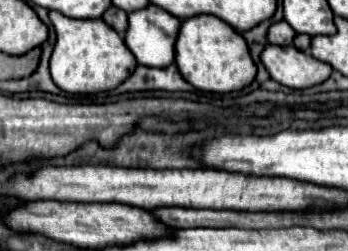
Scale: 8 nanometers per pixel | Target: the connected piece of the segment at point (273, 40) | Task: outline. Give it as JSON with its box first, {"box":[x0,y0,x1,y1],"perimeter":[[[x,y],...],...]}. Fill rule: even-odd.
{"box":[267,20,297,44],"perimeter":[[[281,20],[281,22],[275,22],[271,28],[269,28],[269,34],[267,34],[267,38],[269,38],[269,44],[293,44],[293,38],[297,36],[297,32],[285,22],[285,20]]]}

